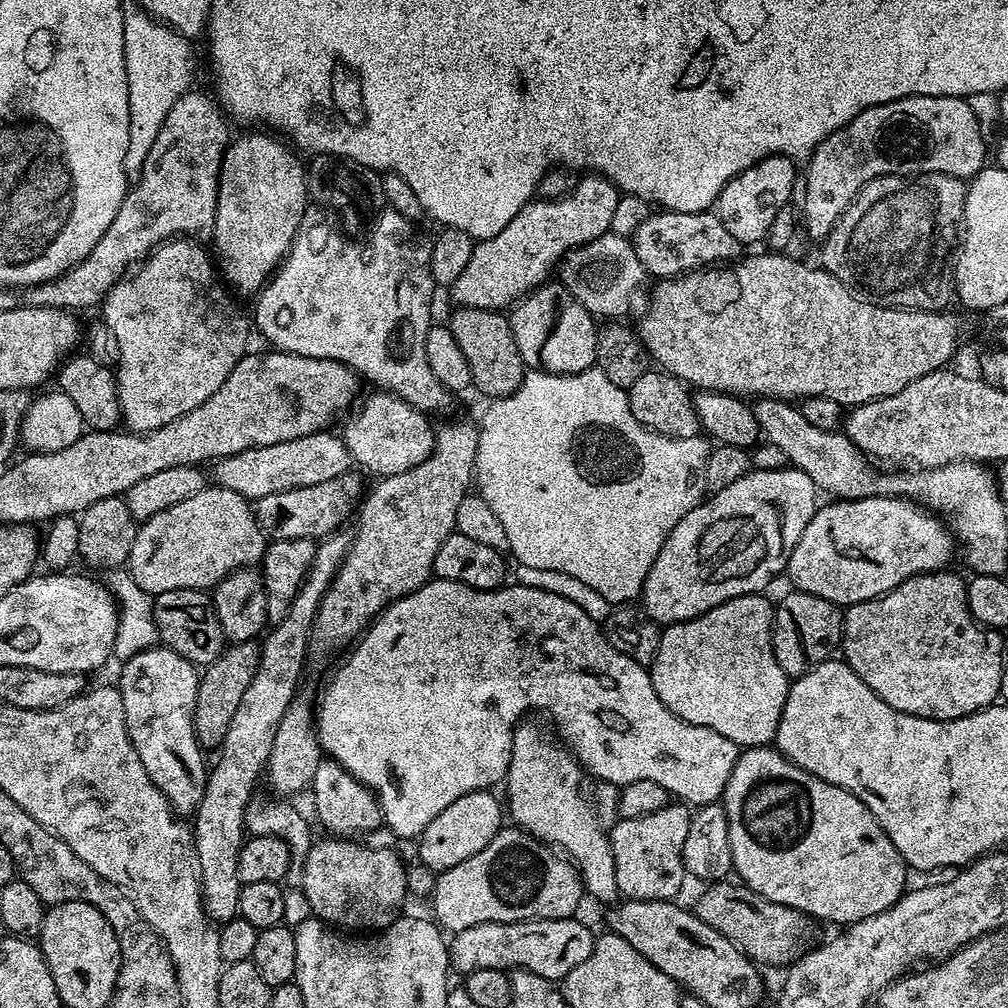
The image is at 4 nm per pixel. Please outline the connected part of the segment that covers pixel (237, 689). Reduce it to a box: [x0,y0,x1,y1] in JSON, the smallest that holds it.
[194,640,260,749]

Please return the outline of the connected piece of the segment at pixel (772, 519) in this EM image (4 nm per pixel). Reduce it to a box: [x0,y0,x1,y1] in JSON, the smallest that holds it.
[642,466,818,626]

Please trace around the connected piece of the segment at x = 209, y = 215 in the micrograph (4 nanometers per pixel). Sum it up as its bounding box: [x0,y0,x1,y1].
[27,91,230,310]

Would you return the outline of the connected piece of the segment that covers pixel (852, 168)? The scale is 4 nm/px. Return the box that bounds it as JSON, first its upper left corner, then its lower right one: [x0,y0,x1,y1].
[802,96,985,242]

